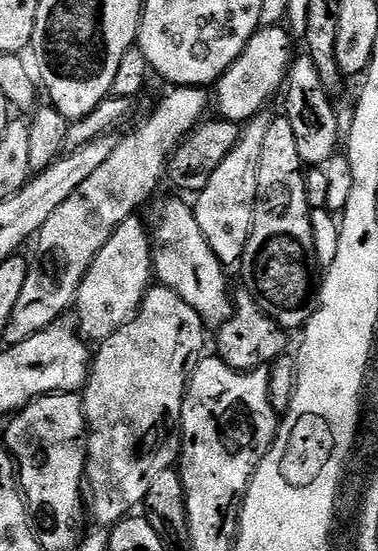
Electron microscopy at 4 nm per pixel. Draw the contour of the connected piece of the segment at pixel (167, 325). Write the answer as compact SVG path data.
M153 285L150 286L149 292L145 295L145 299L141 302L140 307L138 307L137 316L127 325L123 325L123 329L119 329L111 337L107 337L104 343L96 348L89 368L89 381L83 388L85 425L87 428L85 474L87 476L88 494L89 491L93 494L91 519L92 522L93 519L97 522L94 524L109 529L112 528L113 524L126 518L130 513L136 512L144 504L147 493L151 489L151 484L159 478L159 473L170 470L178 462L181 454L181 433L179 428L181 426L181 410L183 409L183 401L185 400L185 386L189 383L191 368L200 363L203 358L201 350L205 347L205 334L207 334L207 328L199 317L199 313L195 313L195 309L191 309L191 305L187 305L187 301L183 301L183 297L179 297L179 293L175 293L171 289L160 285Z

